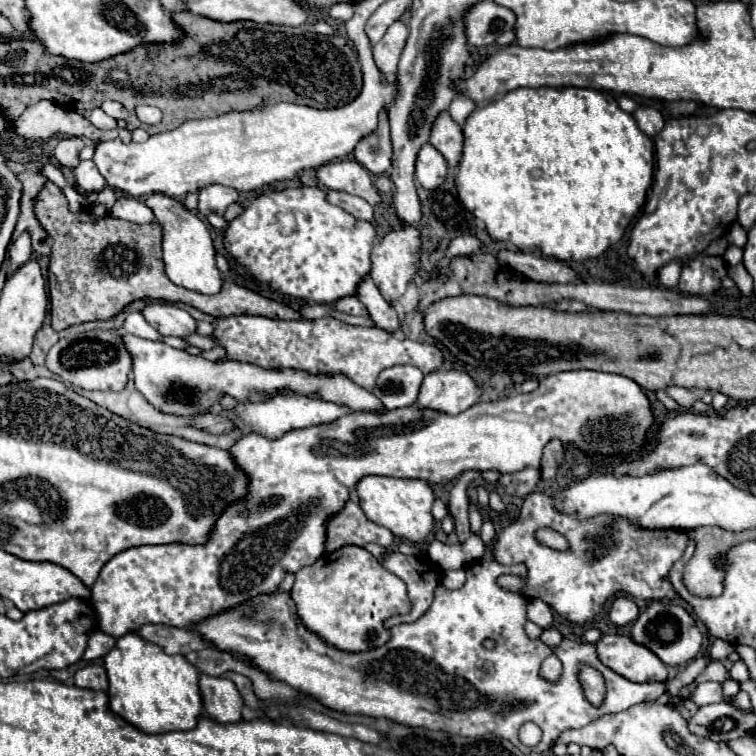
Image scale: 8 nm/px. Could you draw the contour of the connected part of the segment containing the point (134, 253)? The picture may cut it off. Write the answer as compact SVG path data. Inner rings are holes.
M46 182L40 192L34 198L34 214L36 220L40 220L40 226L46 230L48 236L52 236L54 246L50 254L50 264L48 264L48 292L50 292L50 306L52 306L52 328L56 332L82 324L82 322L94 322L94 320L110 320L116 314L120 314L128 304L134 300L164 300L164 302L182 302L188 306L194 306L196 310L210 314L214 318L228 318L228 316L238 316L238 314L250 314L250 316L266 316L266 318L282 318L282 320L298 320L300 314L284 304L278 304L274 300L268 300L252 290L240 288L232 282L224 282L222 292L214 296L204 296L200 292L190 292L174 286L166 272L164 272L164 262L162 262L162 226L160 224L134 224L126 222L120 218L114 218L110 214L106 216L92 216L92 212L80 210L72 212L68 208L68 200L64 196L64 190L52 182Z

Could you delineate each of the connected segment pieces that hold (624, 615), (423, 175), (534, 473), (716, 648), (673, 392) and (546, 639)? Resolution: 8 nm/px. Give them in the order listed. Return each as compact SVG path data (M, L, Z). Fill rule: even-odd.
M620 596L614 600L610 608L610 620L616 626L630 626L636 618L638 618L638 606L630 598Z
M424 144L418 152L418 160L416 160L416 180L422 188L426 190L436 190L444 178L446 178L446 160L444 156L432 146L432 144Z
M524 468L524 470L512 472L512 474L504 474L500 478L500 482L506 486L508 494L524 498L540 482L540 472L538 472L538 468Z
M716 640L712 644L712 660L720 660L720 658L728 658L728 654L734 650L732 644L726 644L724 640Z
M668 386L666 390L664 390L670 398L674 398L682 408L692 408L692 404L694 404L694 400L700 400L700 396L702 396L702 392L700 390L686 390L686 388L680 388L680 386Z
M548 628L548 630L544 630L544 632L542 632L540 640L542 640L546 646L556 648L556 646L560 644L560 640L562 640L562 634L560 634L556 628Z

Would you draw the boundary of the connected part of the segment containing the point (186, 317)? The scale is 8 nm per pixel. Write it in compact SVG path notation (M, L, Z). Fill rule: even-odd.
M150 304L142 310L142 316L152 324L162 336L188 338L196 334L196 320L182 308L172 304Z

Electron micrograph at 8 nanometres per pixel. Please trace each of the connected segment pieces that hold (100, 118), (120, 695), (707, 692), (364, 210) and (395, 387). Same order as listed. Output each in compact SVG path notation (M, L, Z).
M94 108L92 112L90 112L90 118L88 118L96 128L104 128L104 130L110 130L110 128L114 128L116 126L116 120L114 118L110 118L102 108Z
M128 632L116 640L116 646L104 656L104 666L108 672L108 698L110 698L110 708L114 714L124 718L128 724L134 728L146 732L146 734L164 734L172 730L190 730L196 728L198 720L202 718L202 692L198 686L200 674L198 670L180 654L168 656L162 652L162 648L144 642L140 636L134 632Z
M702 682L702 684L698 684L698 688L696 688L696 692L690 696L690 700L692 700L694 704L698 704L698 706L702 706L702 704L712 704L712 702L722 702L722 700L732 702L730 698L724 698L724 696L722 696L722 684L720 684L720 682Z
M330 190L328 200L330 200L330 204L336 204L342 210L346 210L348 214L352 214L356 220L372 220L374 218L374 208L366 200L362 200L358 196Z
M390 366L380 372L374 396L382 400L386 410L412 406L416 402L424 374L416 366Z

